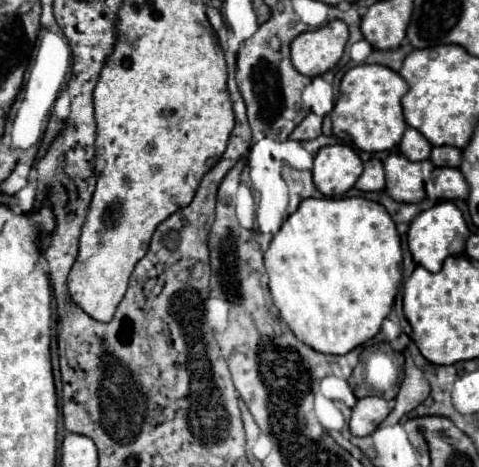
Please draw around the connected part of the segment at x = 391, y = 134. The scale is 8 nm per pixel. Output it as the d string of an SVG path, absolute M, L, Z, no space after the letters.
M382 65L352 67L342 77L340 95L330 113L334 135L344 143L366 153L378 153L396 147L408 127L400 105L400 99L406 91L408 91L406 81L388 67Z

